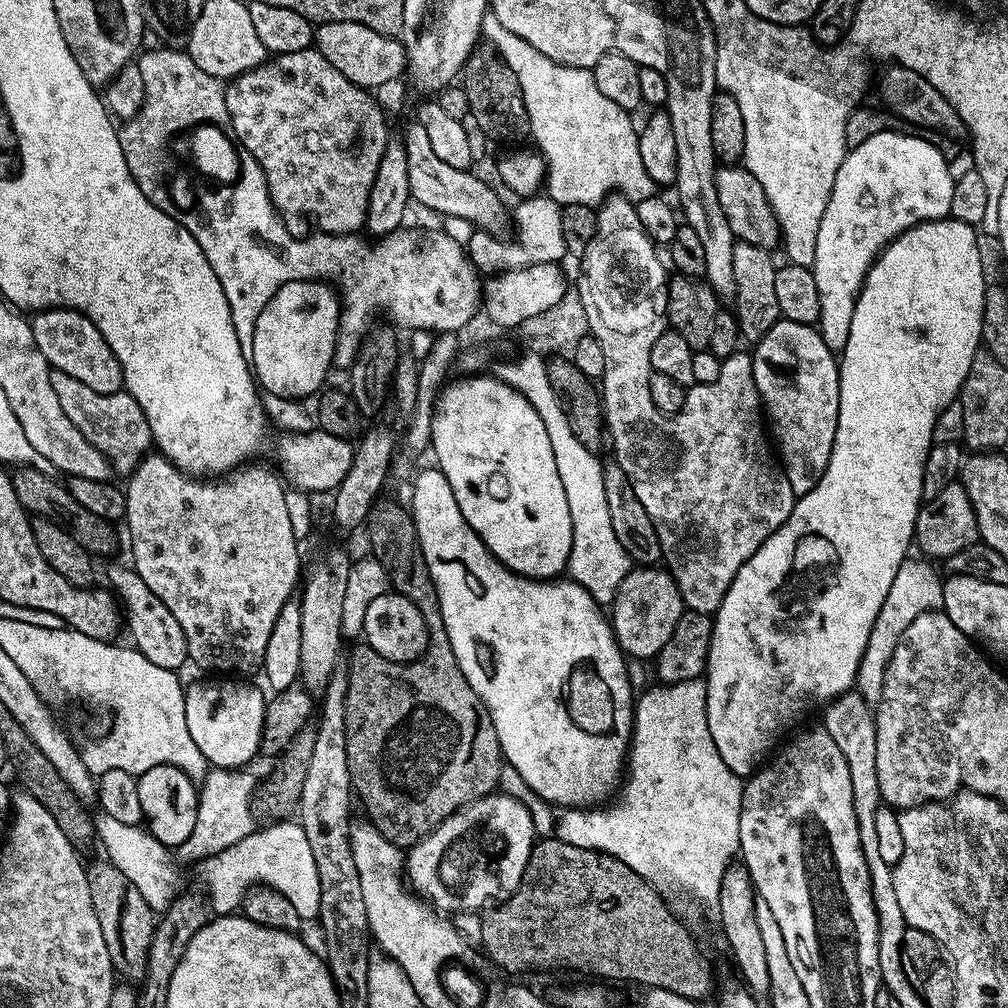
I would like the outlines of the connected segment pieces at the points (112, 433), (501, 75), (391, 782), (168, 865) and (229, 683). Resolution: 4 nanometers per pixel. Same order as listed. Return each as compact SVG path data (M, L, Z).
M52 368L50 382L70 422L74 422L74 426L78 426L78 430L86 434L86 442L102 450L104 457L112 464L113 473L131 474L135 471L153 447L146 414L142 414L142 406L138 406L136 399L126 390L114 394L98 394L90 390L90 386L78 382L78 378L70 378L70 374L62 374L62 370L57 368Z
M477 43L464 64L462 85L466 92L470 120L477 124L492 140L501 140L508 146L516 146L519 140L528 140L532 127L528 121L528 111L522 90L518 86L518 78L514 78L514 70L506 66L506 58L498 54L493 44Z
M377 503L368 513L367 528L371 555L386 570L389 585L418 606L426 622L428 645L417 660L403 666L367 668L360 652L353 654L352 661L347 661L346 758L352 787L368 811L367 819L391 844L411 846L464 805L497 791L502 757L498 730L494 730L494 722L482 698L474 694L474 686L466 682L466 674L462 674L462 666L458 666L458 658L454 658L454 646L450 646L446 622L442 622L438 590L434 586L434 578L430 578L411 511L405 505L403 508L400 504Z
M97 811L94 819L98 844L104 847L103 855L118 870L122 870L122 874L126 874L126 878L130 878L134 886L138 886L142 898L146 898L152 911L162 914L172 905L181 887L180 876L176 873L178 864L169 849L162 842L158 842L158 838L154 838L147 827L140 824L117 822L115 818L110 818L110 814L102 811Z
M216 678L213 684L201 682L190 685L184 693L186 706L186 723L195 745L213 768L243 769L248 766L260 752L260 744L264 740L264 706L263 696L252 684L243 684L240 678Z

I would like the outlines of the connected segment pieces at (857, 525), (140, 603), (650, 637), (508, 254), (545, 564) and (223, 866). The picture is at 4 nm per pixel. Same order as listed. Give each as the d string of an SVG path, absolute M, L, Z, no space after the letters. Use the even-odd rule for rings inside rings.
M951 218L926 220L894 238L880 251L879 258L872 263L864 279L860 296L854 306L854 318L850 318L850 338L846 338L846 346L838 360L840 405L838 430L834 434L834 450L830 454L830 462L818 486L814 486L814 490L797 499L790 518L786 518L786 522L778 526L778 530L770 534L770 538L766 538L766 542L762 542L758 550L754 550L754 554L740 567L738 574L734 574L730 590L726 590L722 602L716 608L706 669L706 718L710 726L710 738L714 738L718 754L722 754L722 762L726 762L726 766L730 766L736 776L751 776L769 759L770 753L777 747L776 740L783 741L789 735L787 732L811 708L819 709L827 705L843 692L849 691L856 683L858 666L862 662L862 650L866 650L866 638L870 637L871 627L890 592L899 567L909 555L908 547L911 549L914 544L916 519L924 500L922 478L926 458L933 445L932 431L935 420L946 406L950 406L952 400L959 397L970 374L970 362L974 362L974 354L982 348L980 335L986 279L984 280L984 260L980 257L979 246L976 245L976 232L977 229L973 225Z
M135 567L112 568L108 572L111 591L122 601L122 616L126 621L126 632L132 635L134 647L157 666L176 672L188 659L186 634L182 634L182 626L178 626L178 618L170 614L170 606L142 582ZM124 599L124 600L123 600Z
M636 566L622 578L610 605L612 633L618 646L629 657L651 661L670 642L678 618L686 611L684 599L674 582L672 573L660 566Z
M535 194L521 199L519 203L516 208L516 240L503 240L496 236L500 234L476 230L466 243L473 266L485 277L531 264L560 262L568 256L566 241L562 238L562 206L559 202L546 194Z
M464 374L461 380L449 379L436 398L432 418L431 455L436 455L435 463L440 472L446 474L446 482L450 482L450 490L454 490L454 502L458 502L458 510L462 510L462 518L470 522L474 534L482 538L484 545L498 558L498 562L506 565L511 572L520 576L529 576L531 580L551 580L559 577L567 569L572 545L572 523L570 522L570 506L566 500L566 490L562 486L562 478L558 478L558 468L554 462L554 452L551 450L550 437L546 435L546 425L538 418L538 410L530 406L530 402L513 385L502 382L495 375Z
M284 820L281 824L272 824L269 828L262 827L259 830L255 830L250 833L246 838L243 838L240 842L234 844L234 846L229 846L226 850L222 850L220 854L214 854L208 860L203 861L202 868L204 868L204 884L203 887L206 889L206 895L208 897L208 903L210 905L211 911L215 913L216 916L231 916L243 905L244 896L251 888L256 887L257 884L265 884L268 888L273 888L278 890L282 894L286 894L286 898L290 898L290 902L294 906L294 910L298 910L301 921L308 922L308 920L315 921L320 915L320 891L318 890L318 869L314 867L314 853L310 851L310 841L306 839L306 830L302 830L302 826L295 820Z

